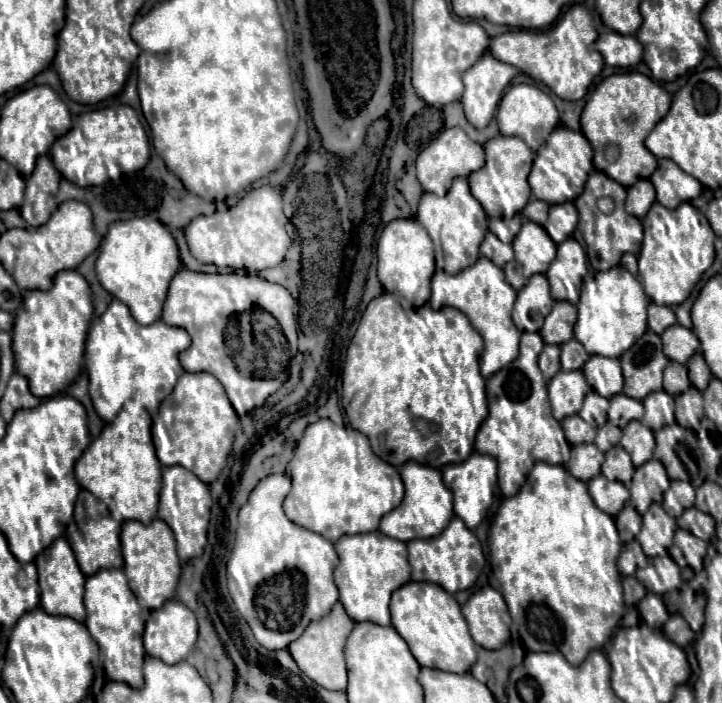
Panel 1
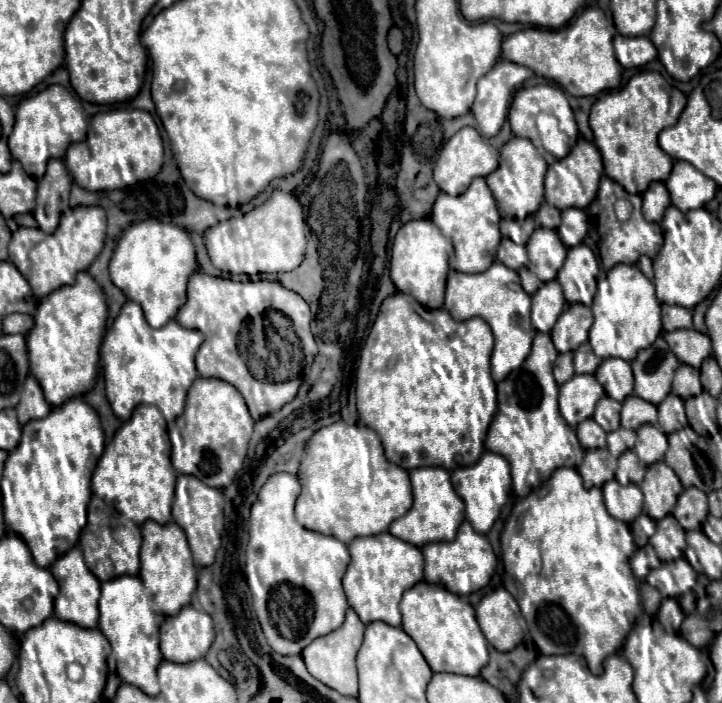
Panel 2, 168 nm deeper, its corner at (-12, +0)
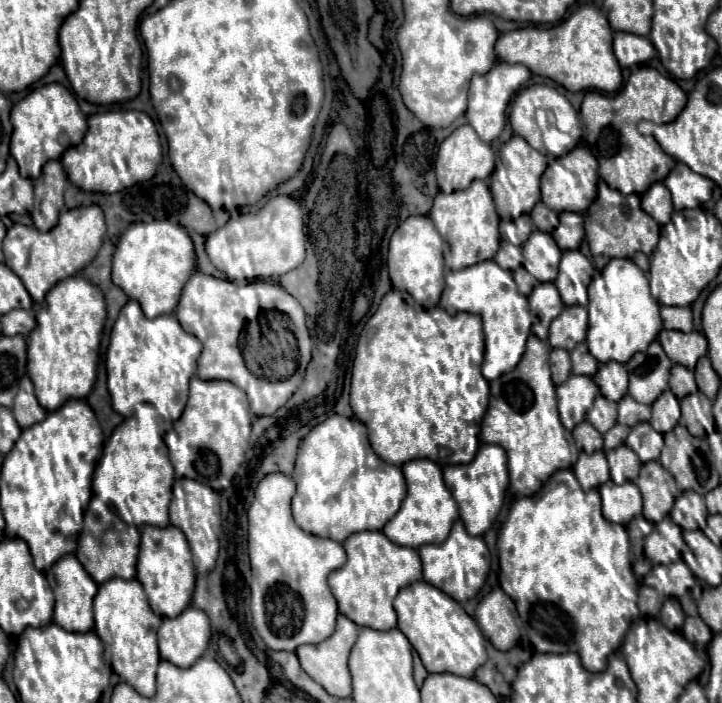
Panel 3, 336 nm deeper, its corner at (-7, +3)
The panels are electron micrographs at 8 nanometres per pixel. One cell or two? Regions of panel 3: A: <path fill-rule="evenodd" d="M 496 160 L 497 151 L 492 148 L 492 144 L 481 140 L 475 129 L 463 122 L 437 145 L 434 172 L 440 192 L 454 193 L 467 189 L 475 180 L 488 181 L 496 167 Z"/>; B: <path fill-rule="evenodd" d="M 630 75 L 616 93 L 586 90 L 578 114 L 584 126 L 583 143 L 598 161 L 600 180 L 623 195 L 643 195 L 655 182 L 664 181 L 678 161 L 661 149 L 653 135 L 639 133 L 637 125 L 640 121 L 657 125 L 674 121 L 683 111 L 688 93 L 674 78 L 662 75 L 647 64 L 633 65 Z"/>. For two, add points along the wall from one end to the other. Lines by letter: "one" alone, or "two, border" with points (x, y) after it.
A: one
B: one

